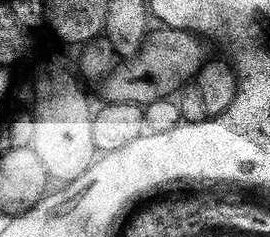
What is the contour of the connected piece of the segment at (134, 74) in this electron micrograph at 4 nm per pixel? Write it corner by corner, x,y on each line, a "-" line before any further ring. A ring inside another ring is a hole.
156,28
143,42
142,48
134,54
134,61
124,60
116,64
115,68
102,78
102,100
146,107
155,100
170,98
190,77
192,80
203,66
203,41
200,34
190,29

